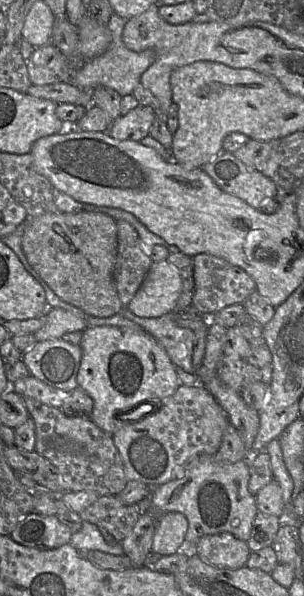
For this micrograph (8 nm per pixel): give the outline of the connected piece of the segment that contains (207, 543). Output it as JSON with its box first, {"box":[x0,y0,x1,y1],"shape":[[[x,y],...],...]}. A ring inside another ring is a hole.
{"box":[189,532,251,569],"shape":[[[228,532],[202,537],[195,546],[189,546],[208,563],[229,569],[246,566],[251,550],[245,541]]]}

